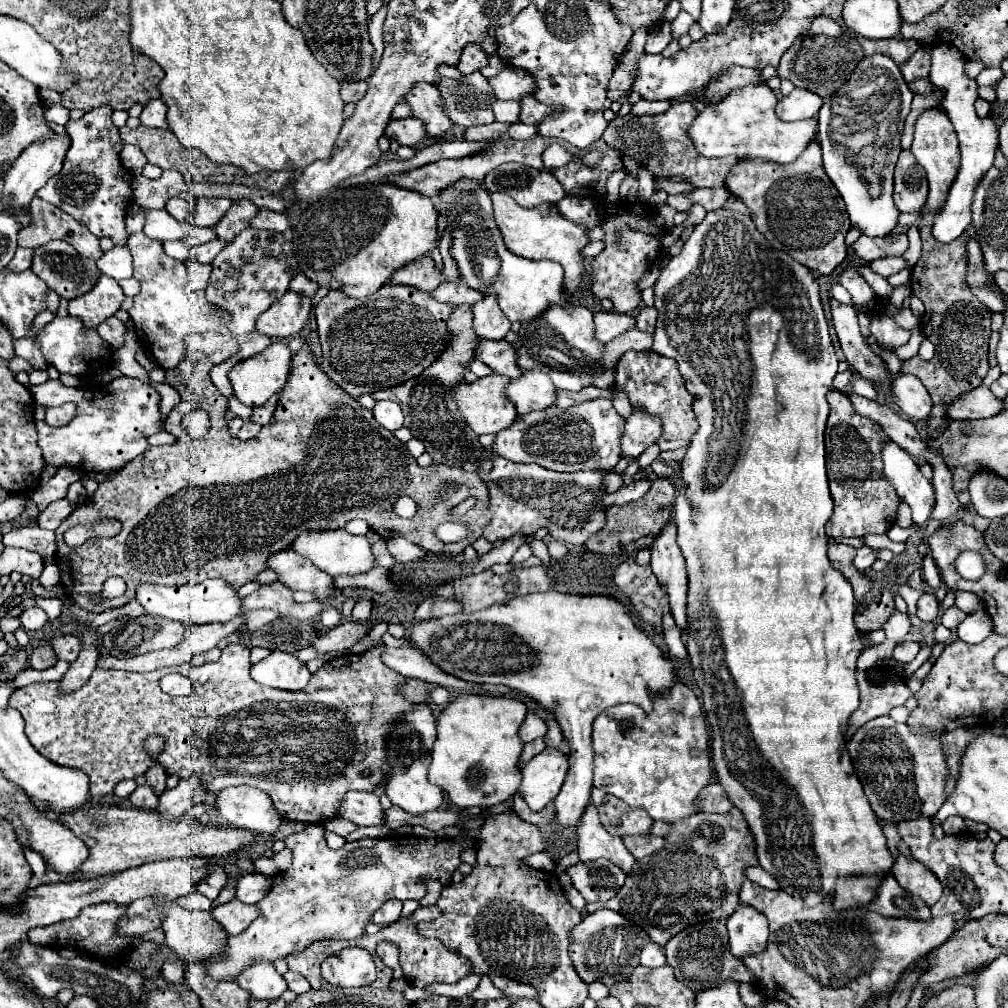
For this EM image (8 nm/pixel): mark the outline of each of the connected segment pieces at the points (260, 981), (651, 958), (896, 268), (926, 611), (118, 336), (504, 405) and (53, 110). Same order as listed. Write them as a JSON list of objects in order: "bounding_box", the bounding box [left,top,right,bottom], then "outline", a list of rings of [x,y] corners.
[{"bounding_box":[237,964,287,1004],"outline":[[[253,964],[247,972],[243,972],[243,976],[239,976],[237,984],[245,988],[251,998],[267,1000],[269,1004],[287,990],[287,982],[275,972],[273,964]]]},{"bounding_box":[641,942,665,968],"outline":[[[649,942],[643,950],[641,950],[641,964],[647,966],[647,968],[659,968],[665,964],[665,952],[659,944],[655,942]]]},{"bounding_box":[869,258,909,278],"outline":[[[879,258],[879,260],[869,262],[869,268],[875,274],[881,274],[883,278],[889,278],[889,276],[901,272],[903,268],[909,268],[909,264],[905,262],[905,258]]]},{"bounding_box":[917,592,939,622],"outline":[[[929,592],[921,594],[921,598],[917,600],[917,616],[923,622],[933,622],[939,616],[939,602],[933,594],[929,594]]]},{"bounding_box":[97,316,125,348],"outline":[[[111,316],[111,318],[107,318],[105,322],[101,322],[99,326],[97,326],[97,332],[99,332],[99,336],[103,338],[103,340],[107,340],[111,346],[115,346],[115,348],[119,348],[119,346],[123,346],[123,334],[125,334],[125,324],[121,322],[121,320],[117,320],[115,316]]]},{"bounding_box":[455,374,517,434],"outline":[[[491,374],[485,378],[477,378],[475,382],[467,384],[465,380],[461,380],[455,386],[455,402],[457,402],[457,410],[463,416],[465,424],[475,432],[475,434],[497,434],[499,430],[511,426],[511,420],[515,420],[517,410],[511,404],[511,400],[507,400],[507,396],[503,396],[505,386],[509,384],[507,376],[499,376],[499,374]]]},{"bounding_box":[45,104,69,124],"outline":[[[53,104],[53,106],[47,106],[47,108],[45,108],[45,116],[47,116],[49,122],[67,124],[67,120],[69,120],[69,110],[67,110],[63,104]]]}]

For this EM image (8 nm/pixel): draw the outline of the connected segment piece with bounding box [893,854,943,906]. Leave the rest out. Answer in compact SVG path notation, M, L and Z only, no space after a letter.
M899 854L893 866L893 876L905 890L923 898L929 906L933 906L943 894L939 880L929 872L925 864L915 858L905 858L903 854Z

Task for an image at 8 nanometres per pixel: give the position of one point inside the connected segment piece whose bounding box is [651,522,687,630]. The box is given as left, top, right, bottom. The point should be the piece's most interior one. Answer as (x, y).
(668, 565)

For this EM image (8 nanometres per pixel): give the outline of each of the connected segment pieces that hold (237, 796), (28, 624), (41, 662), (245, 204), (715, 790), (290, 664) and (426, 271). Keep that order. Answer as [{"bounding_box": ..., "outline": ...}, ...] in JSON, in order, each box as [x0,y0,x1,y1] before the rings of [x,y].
[{"bounding_box":[215,784,283,836],"outline":[[[245,784],[221,790],[215,798],[215,808],[231,826],[259,834],[273,836],[283,820],[275,812],[267,792]]]},{"bounding_box":[19,606,49,632],"outline":[[[39,606],[25,608],[25,610],[23,610],[23,614],[21,614],[19,618],[21,618],[23,628],[25,628],[25,630],[29,630],[29,632],[35,632],[35,630],[43,628],[43,626],[49,622],[47,614],[45,614],[45,612],[43,612]]]},{"bounding_box":[29,642,57,670],"outline":[[[43,642],[41,646],[37,646],[37,648],[33,650],[31,658],[29,658],[29,666],[31,666],[33,670],[47,670],[47,668],[51,668],[55,662],[57,662],[57,656],[55,656],[55,652],[51,650],[49,642]]]},{"bounding_box":[215,200,259,242],"outline":[[[237,200],[231,204],[231,208],[225,212],[225,216],[217,222],[215,226],[215,234],[217,238],[225,240],[225,242],[231,242],[235,240],[235,236],[243,230],[243,228],[249,228],[251,224],[251,218],[255,216],[259,208],[251,202],[251,200]]]},{"bounding_box":[695,784,733,812],"outline":[[[719,784],[705,786],[699,792],[695,806],[699,812],[729,812],[733,808],[731,802],[727,800],[727,794],[723,792],[723,788]]]},{"bounding_box":[251,652,311,692],"outline":[[[271,652],[265,660],[253,664],[251,678],[263,686],[299,692],[307,686],[311,672],[293,654]]]},{"bounding_box":[391,256,443,290],"outline":[[[421,256],[417,260],[407,262],[403,268],[397,268],[391,276],[391,284],[413,286],[419,290],[435,290],[443,282],[443,276],[435,272],[433,260],[429,256]]]}]

